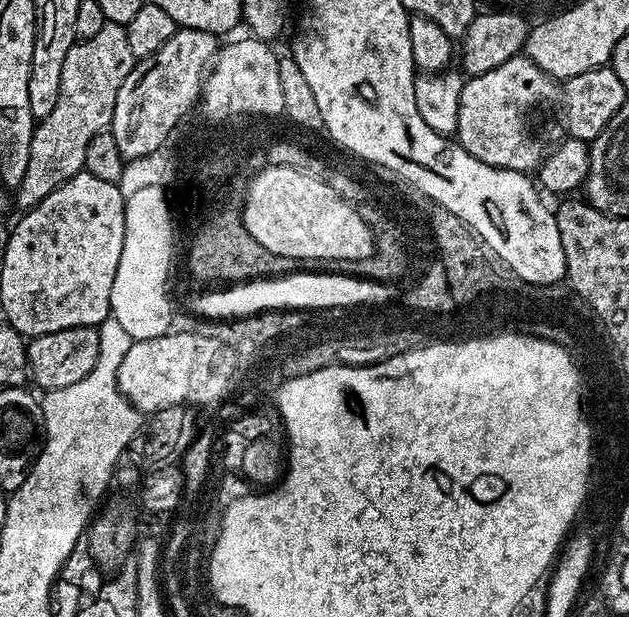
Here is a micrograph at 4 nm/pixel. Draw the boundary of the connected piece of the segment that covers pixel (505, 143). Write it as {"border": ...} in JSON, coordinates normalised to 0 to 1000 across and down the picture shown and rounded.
{"border":[[[825,91],[795,104],[795,110],[782,110],[782,117],[769,117],[742,125],[734,135],[730,162],[730,198],[725,229],[736,237],[757,259],[777,269],[803,276],[854,277],[862,266],[865,241],[862,224],[855,216],[862,211],[862,170],[890,146],[889,135],[866,120],[844,94]]]}

